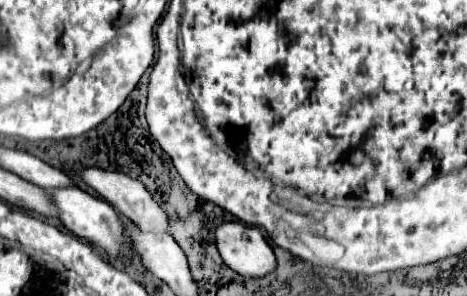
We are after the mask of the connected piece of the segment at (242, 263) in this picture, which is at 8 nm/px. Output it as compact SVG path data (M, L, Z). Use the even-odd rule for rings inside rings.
M224 223L216 229L216 245L224 263L244 277L266 277L276 269L276 257L258 227Z

